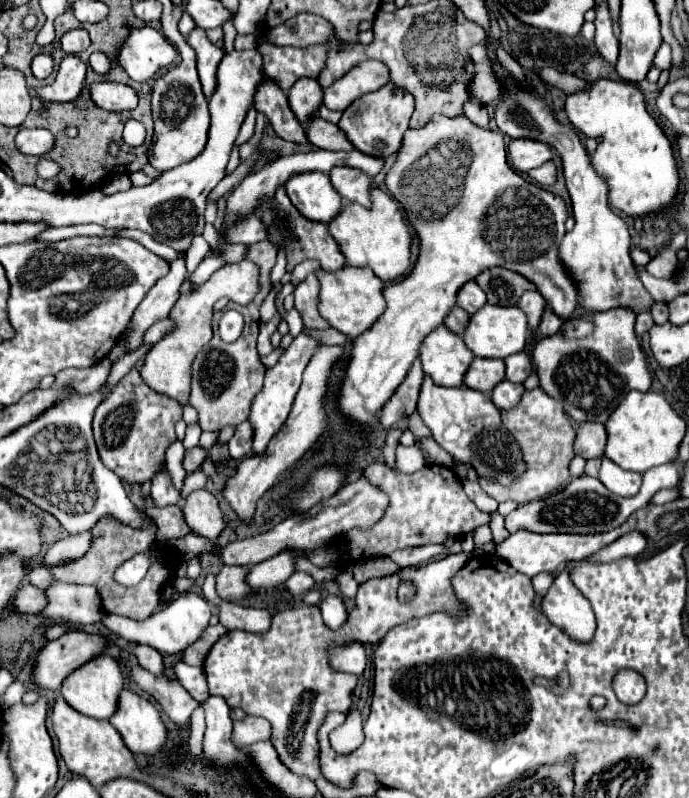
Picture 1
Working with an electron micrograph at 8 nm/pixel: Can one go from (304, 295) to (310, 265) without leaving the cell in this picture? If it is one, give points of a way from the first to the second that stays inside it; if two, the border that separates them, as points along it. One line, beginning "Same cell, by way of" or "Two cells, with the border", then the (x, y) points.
Two cells, with the border (295, 287), (299, 286), (299, 284), (301, 284), (301, 282), (303, 282), (303, 280), (305, 280), (307, 276), (309, 276), (309, 274), (315, 273)

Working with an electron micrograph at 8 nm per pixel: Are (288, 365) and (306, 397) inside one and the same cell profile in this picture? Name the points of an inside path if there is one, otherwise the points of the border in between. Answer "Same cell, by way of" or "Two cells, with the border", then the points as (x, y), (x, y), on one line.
Two cells, with the border (272, 440), (273, 436), (277, 435), (277, 432), (281, 430), (283, 424), (287, 421), (295, 401), (295, 396), (300, 390), (305, 368), (320, 345)

